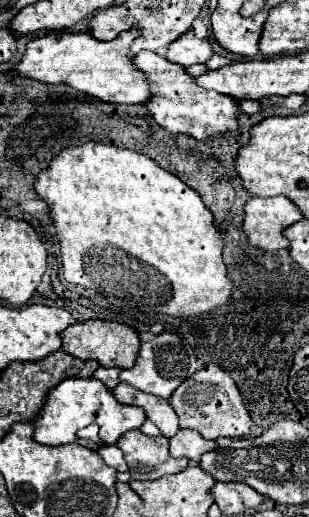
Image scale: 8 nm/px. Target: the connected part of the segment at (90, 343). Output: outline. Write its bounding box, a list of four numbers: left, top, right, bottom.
[61,319,141,369]

